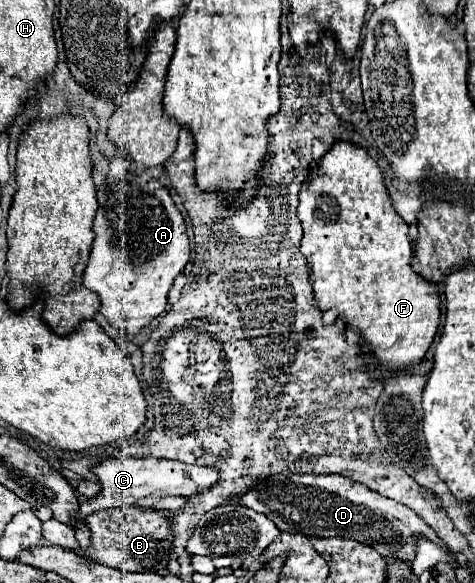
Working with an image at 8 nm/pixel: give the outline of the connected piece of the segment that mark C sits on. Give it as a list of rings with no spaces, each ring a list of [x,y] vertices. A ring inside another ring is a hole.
[[[132,456],[106,458],[100,464],[96,464],[92,472],[98,476],[102,484],[102,492],[100,492],[100,498],[94,498],[80,506],[78,518],[82,520],[96,510],[112,508],[112,506],[128,506],[146,496],[166,498],[166,496],[202,494],[220,482],[220,472],[216,468],[192,466],[192,464],[184,464],[178,460],[166,460],[166,458],[132,458]]]

